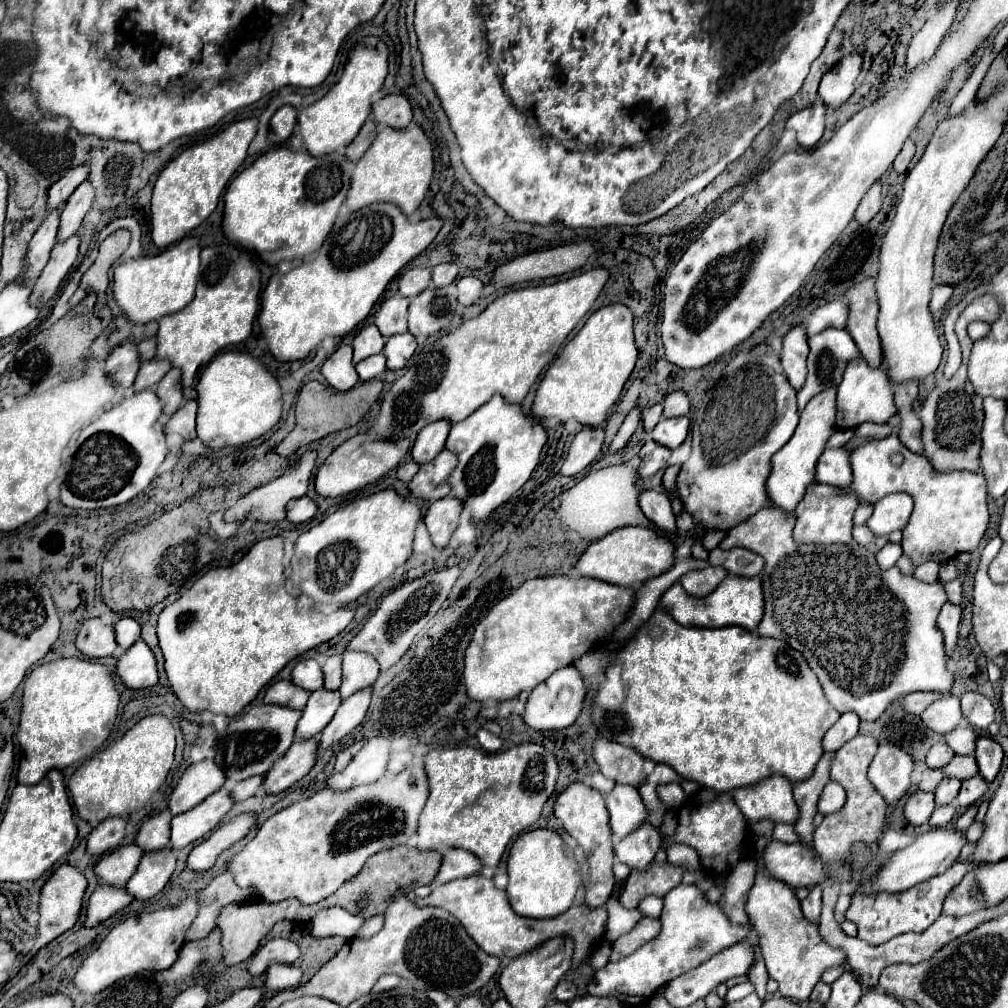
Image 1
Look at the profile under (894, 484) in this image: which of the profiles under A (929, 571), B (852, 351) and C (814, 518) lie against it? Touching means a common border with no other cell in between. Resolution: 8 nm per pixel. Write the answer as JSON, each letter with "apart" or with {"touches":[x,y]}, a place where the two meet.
{"A":{"touches":[928,561]},"B":"apart","C":{"touches":[854,494]}}

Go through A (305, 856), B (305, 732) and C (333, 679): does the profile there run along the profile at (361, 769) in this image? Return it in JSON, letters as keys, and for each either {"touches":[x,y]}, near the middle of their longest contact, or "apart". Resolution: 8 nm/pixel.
{"A":{"touches":[339,792]},"B":"apart","C":"apart"}

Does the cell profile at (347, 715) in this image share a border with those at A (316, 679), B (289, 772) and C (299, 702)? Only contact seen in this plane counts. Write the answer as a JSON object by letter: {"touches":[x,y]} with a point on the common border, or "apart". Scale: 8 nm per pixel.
{"A":"apart","B":{"touches":[318,744]},"C":"apart"}

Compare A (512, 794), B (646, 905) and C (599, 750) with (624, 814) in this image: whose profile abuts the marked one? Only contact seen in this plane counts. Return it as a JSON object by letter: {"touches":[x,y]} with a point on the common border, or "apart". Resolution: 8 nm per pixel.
{"A":"apart","B":"apart","C":{"touches":[626,784]}}

